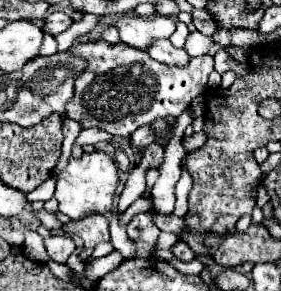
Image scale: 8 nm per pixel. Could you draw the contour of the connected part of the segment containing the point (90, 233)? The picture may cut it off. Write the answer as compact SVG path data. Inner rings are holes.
M96 214L86 216L86 218L82 218L82 220L72 220L72 222L64 224L62 230L64 230L66 234L70 234L70 236L80 236L80 238L82 238L84 248L82 248L82 252L80 252L80 260L86 260L86 258L92 254L92 250L94 250L94 246L96 246L98 242L110 240L108 220L106 220L104 216L96 216Z

